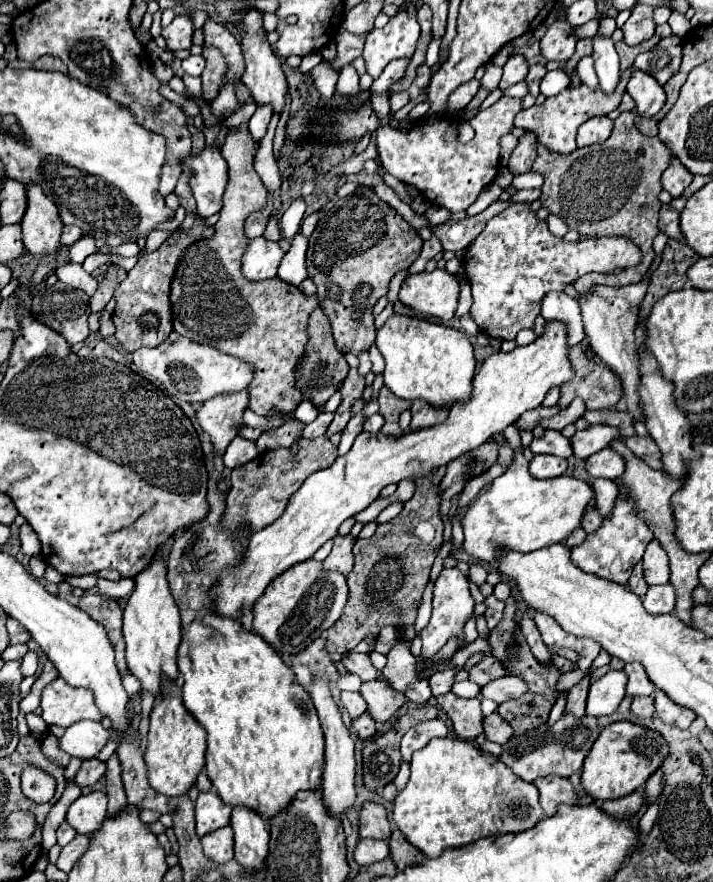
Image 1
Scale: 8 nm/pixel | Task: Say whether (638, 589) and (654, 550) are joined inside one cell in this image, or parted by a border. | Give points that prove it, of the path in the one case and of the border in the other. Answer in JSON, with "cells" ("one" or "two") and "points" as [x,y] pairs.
{"cells":"two","points":[[642,560],[644,578],[650,586]]}

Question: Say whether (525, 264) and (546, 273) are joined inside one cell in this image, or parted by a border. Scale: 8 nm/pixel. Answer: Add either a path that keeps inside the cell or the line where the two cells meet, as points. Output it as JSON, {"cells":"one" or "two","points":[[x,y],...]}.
{"cells":"one","points":[[533,271]]}

